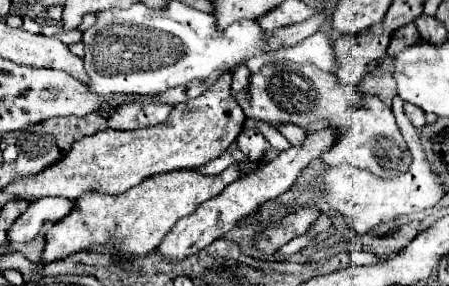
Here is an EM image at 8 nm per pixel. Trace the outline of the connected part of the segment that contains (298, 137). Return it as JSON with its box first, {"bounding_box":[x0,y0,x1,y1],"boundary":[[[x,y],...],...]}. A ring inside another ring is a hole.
{"bounding_box":[279,126,307,146],"boundary":[[[281,126],[279,132],[281,132],[293,146],[301,146],[301,144],[305,142],[305,138],[307,138],[305,130],[299,128],[299,126]]]}

